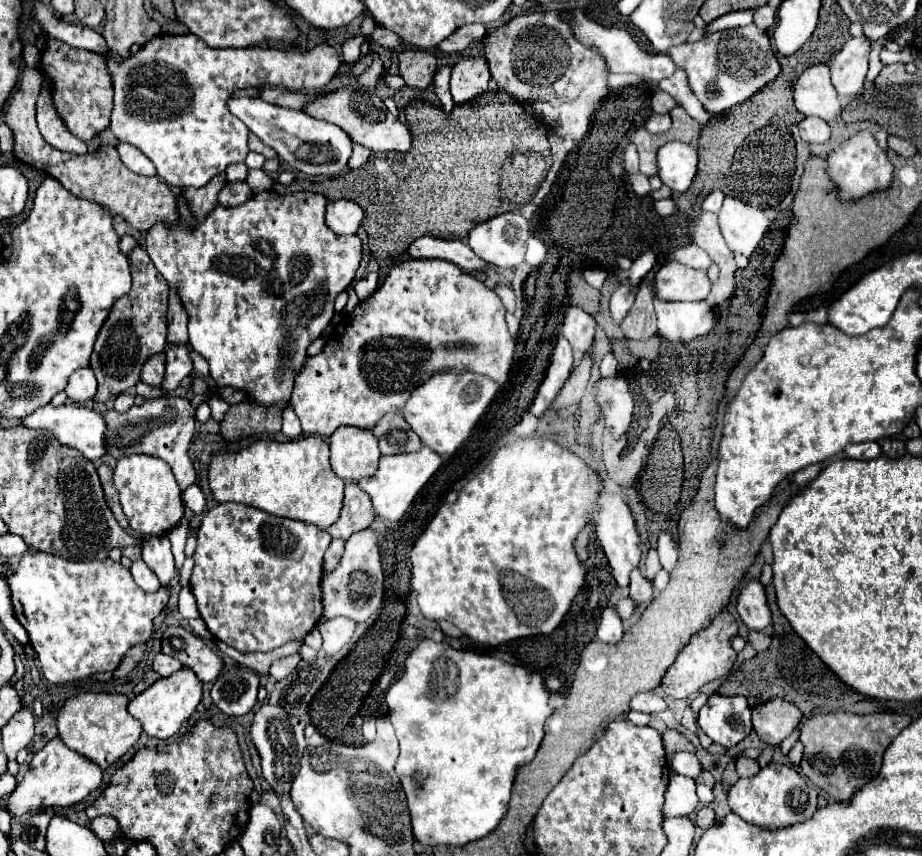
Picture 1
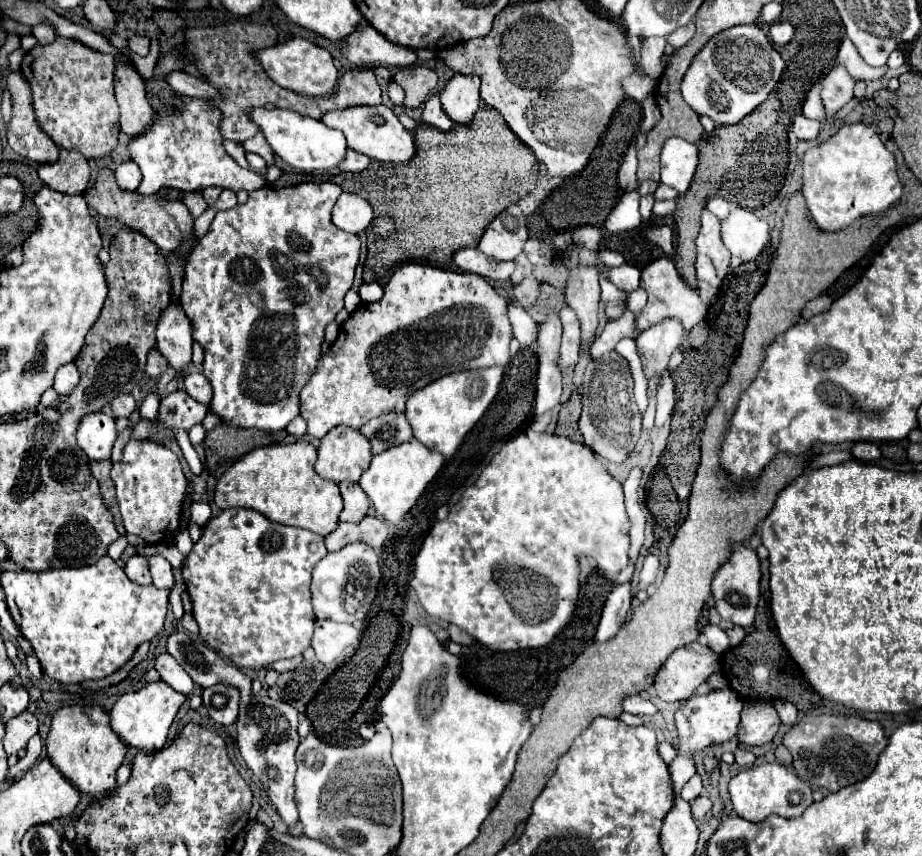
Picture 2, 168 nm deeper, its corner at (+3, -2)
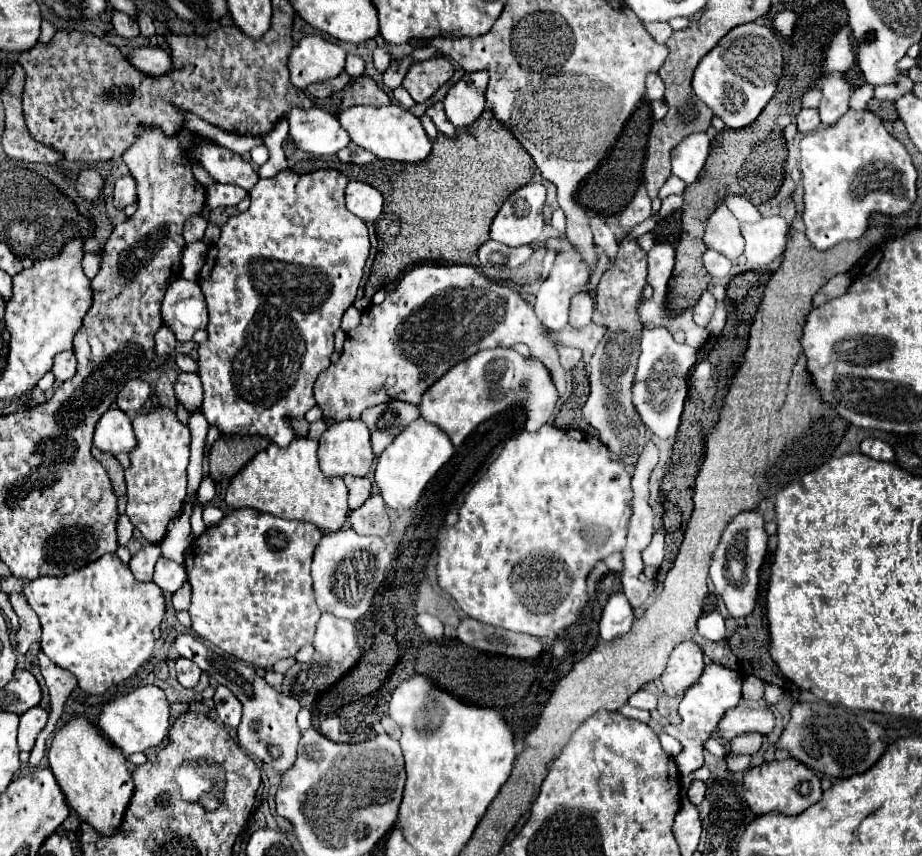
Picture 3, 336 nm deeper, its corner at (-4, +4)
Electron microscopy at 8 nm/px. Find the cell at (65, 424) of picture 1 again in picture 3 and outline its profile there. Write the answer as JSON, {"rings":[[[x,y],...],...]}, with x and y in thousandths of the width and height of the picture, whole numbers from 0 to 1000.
{"rings":[[[118,477],[103,498],[101,519],[110,528],[140,528],[146,521],[146,509],[140,486],[129,477]]]}

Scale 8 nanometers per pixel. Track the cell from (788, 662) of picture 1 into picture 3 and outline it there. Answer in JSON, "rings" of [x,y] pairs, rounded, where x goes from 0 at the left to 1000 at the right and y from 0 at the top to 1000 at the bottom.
{"rings":[[[828,682],[823,687],[823,699],[821,699],[821,708],[817,713],[817,717],[812,717],[808,722],[808,734],[802,734],[793,745],[791,745],[791,755],[793,759],[797,762],[797,766],[802,769],[802,785],[804,787],[817,787],[821,792],[825,792],[828,797],[832,799],[841,799],[845,804],[856,804],[856,808],[860,811],[860,818],[867,818],[869,813],[869,804],[864,804],[862,799],[858,799],[856,794],[849,792],[849,787],[845,785],[841,771],[836,769],[834,764],[834,752],[836,752],[836,741],[834,741],[834,731],[832,731],[832,720],[830,720],[830,708],[825,703],[830,703],[830,689],[832,689],[832,682]]]}

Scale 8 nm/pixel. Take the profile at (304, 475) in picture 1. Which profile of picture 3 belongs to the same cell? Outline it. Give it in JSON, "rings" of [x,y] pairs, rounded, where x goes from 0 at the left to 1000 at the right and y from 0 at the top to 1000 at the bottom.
{"rings":[[[320,512],[311,523],[292,519],[251,561],[244,577],[246,591],[277,593],[300,605],[337,610],[357,624],[370,619],[379,600],[376,568],[372,558],[355,558],[346,549],[344,523],[346,519],[337,512]]]}

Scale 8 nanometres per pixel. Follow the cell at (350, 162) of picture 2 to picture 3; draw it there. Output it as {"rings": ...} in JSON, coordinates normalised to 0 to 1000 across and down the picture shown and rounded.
{"rings":[[[381,166],[379,171],[374,171],[372,175],[368,175],[366,182],[368,182],[370,189],[381,189],[381,192],[400,192],[400,189],[407,187],[407,182],[405,182],[402,178],[389,173],[389,171],[383,168],[383,166]]]}

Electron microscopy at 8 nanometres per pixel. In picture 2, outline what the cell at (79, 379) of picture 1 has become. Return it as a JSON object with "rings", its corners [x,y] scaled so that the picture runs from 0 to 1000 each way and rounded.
{"rings":[[[74,423],[69,428],[65,428],[61,432],[61,442],[59,442],[59,456],[65,460],[65,463],[74,463],[78,458],[78,453],[85,449],[85,432],[82,432],[82,425],[80,423]]]}

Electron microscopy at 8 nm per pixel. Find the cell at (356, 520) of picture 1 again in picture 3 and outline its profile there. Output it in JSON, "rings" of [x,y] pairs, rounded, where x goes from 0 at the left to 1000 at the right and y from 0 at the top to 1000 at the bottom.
{"rings":[[[374,556],[372,558],[376,570],[379,570],[379,593],[385,596],[398,586],[398,582],[405,577],[405,568],[398,558],[385,558],[385,556]]]}

